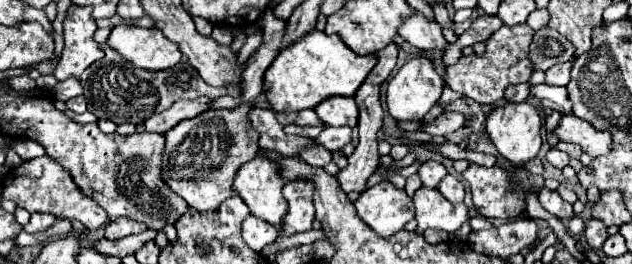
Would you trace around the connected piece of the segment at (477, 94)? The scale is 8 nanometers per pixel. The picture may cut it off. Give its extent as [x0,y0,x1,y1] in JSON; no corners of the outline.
[446,23,534,103]

